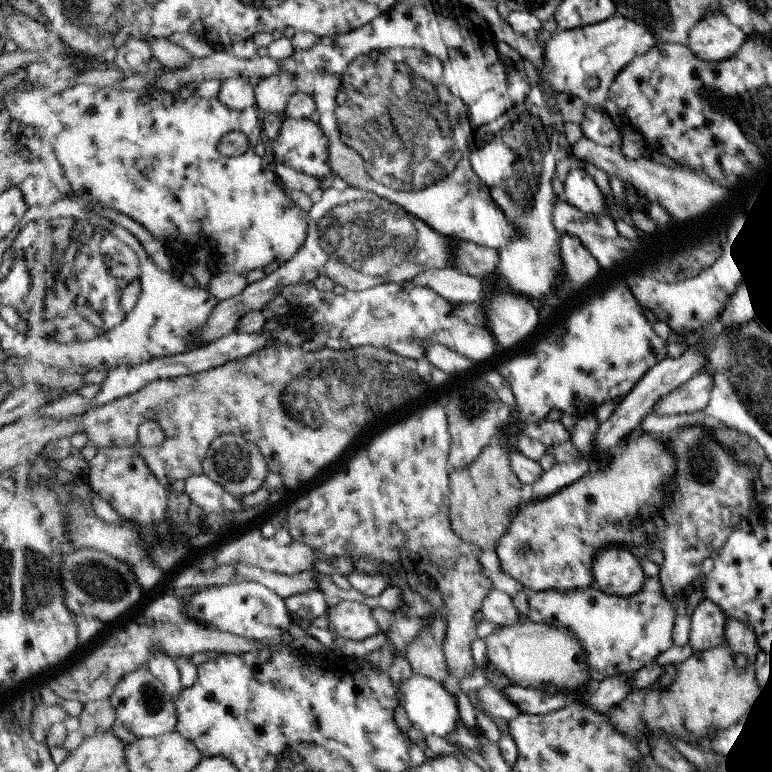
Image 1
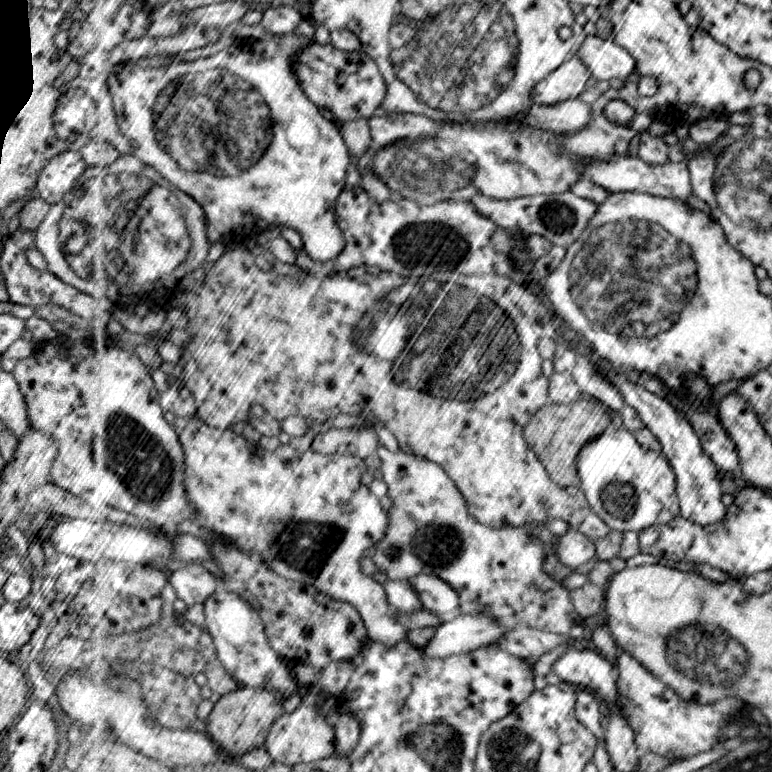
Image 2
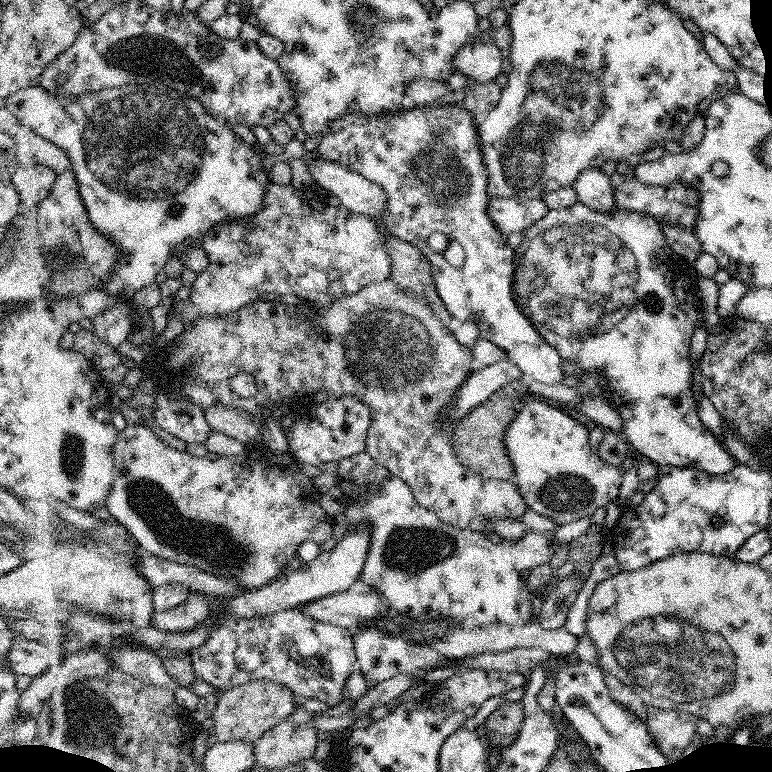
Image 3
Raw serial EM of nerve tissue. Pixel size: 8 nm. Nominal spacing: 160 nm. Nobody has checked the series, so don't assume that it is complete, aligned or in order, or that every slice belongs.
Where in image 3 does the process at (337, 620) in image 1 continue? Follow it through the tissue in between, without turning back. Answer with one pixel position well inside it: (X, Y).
(362, 604)

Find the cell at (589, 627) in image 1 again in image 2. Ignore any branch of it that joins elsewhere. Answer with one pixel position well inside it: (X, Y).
(757, 535)

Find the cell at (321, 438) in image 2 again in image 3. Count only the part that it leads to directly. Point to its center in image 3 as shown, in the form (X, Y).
(338, 427)

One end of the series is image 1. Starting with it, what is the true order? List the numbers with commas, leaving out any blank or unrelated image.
1, 2, 3

